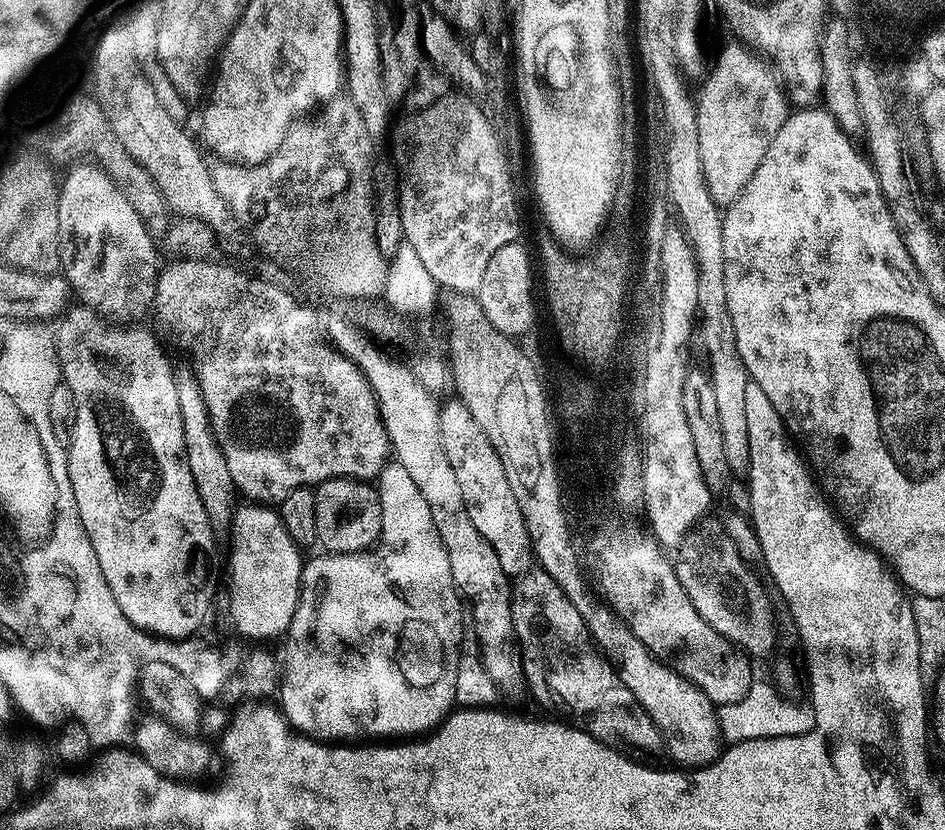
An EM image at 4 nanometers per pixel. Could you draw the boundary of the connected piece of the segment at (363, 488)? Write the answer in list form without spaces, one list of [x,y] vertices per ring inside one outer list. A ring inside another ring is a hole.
[[[334,478],[323,480],[315,485],[316,501],[314,502],[314,522],[318,522],[316,535],[319,547],[329,553],[362,552],[371,549],[380,538],[380,494],[371,483],[362,480]]]

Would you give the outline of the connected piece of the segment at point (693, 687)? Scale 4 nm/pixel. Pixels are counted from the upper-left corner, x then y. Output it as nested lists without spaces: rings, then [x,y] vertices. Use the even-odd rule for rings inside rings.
[[[608,604],[591,609],[589,616],[589,636],[601,652],[610,654],[622,682],[630,686],[630,694],[638,698],[646,714],[650,714],[650,718],[664,735],[667,755],[672,755],[677,760],[673,760],[677,765],[687,766],[689,769],[703,768],[718,759],[722,751],[722,737],[716,717],[718,708],[712,703],[712,699],[698,685],[656,656],[633,634],[627,619],[617,616]]]

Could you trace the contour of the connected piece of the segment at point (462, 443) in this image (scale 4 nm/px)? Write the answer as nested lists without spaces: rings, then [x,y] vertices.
[[[459,398],[451,399],[440,404],[438,423],[442,426],[442,447],[454,466],[454,474],[458,474],[458,486],[462,486],[462,498],[466,502],[470,522],[474,522],[482,538],[494,546],[494,554],[498,554],[498,562],[505,574],[509,578],[523,576],[534,564],[532,543],[522,510],[518,510],[518,501],[514,499],[514,490],[510,490],[510,482],[506,482],[502,458],[498,458],[498,450],[490,446],[486,430],[474,422],[474,414],[466,410]]]

